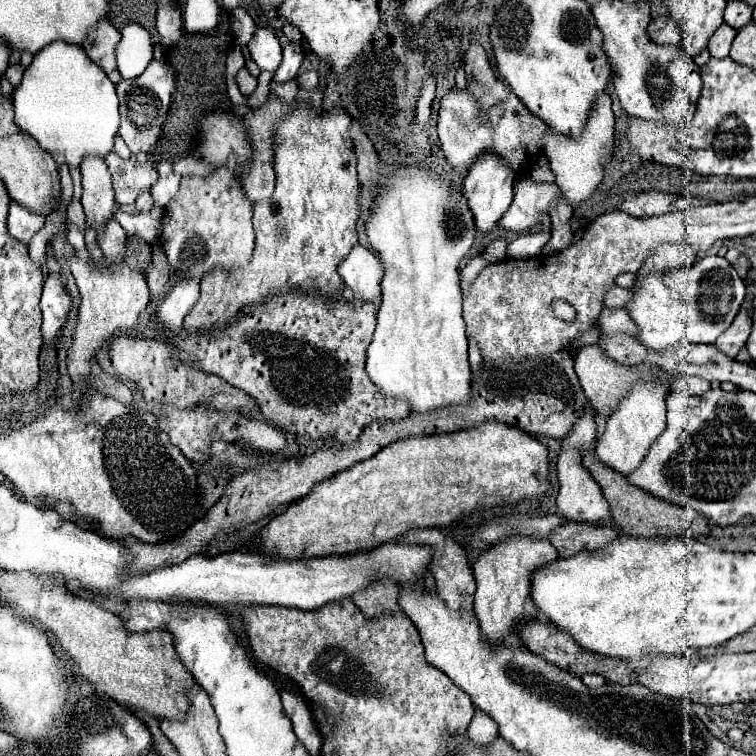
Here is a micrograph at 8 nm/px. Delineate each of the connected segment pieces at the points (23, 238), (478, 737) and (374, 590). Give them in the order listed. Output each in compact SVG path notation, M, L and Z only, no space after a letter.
M10 202L10 212L8 212L8 232L18 238L20 242L28 244L30 238L44 226L44 218L40 214L28 214L24 206Z
M476 710L472 722L468 724L466 736L474 744L478 744L478 746L486 746L486 744L490 744L498 736L498 726L496 726L496 722L488 714Z
M374 582L366 590L354 594L354 602L366 616L380 616L382 612L398 612L400 586L394 582Z

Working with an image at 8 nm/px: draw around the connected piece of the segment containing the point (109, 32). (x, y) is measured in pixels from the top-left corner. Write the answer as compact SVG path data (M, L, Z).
M100 20L96 30L92 30L88 46L84 46L86 54L92 62L96 62L106 74L116 70L116 44L120 42L120 32L112 26L110 20Z

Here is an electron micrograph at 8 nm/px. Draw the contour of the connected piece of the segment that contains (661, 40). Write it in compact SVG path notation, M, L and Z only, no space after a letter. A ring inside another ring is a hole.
M668 14L658 16L656 20L650 22L648 26L648 36L652 42L656 44L664 44L664 46L680 46L680 28L676 26L676 22L672 22L672 18Z

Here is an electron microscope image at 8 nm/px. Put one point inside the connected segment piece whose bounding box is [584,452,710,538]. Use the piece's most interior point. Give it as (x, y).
(636, 513)

